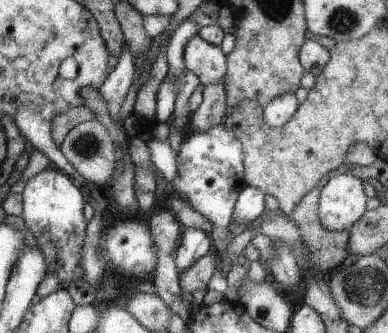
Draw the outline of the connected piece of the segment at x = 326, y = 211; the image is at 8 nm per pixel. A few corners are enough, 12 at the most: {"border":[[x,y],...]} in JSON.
{"border":[[351,174],[320,189],[329,230],[350,230],[367,211],[367,183]]}

